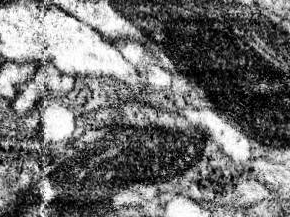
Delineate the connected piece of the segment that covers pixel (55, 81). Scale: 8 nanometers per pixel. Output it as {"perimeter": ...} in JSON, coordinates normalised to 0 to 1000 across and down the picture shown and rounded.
{"perimeter":[[[172,300],[172,318],[159,318],[159,373],[166,373],[166,410],[172,410],[172,438],[234,438],[255,401],[255,355],[228,355],[228,346],[207,346],[200,318],[186,318]]]}

